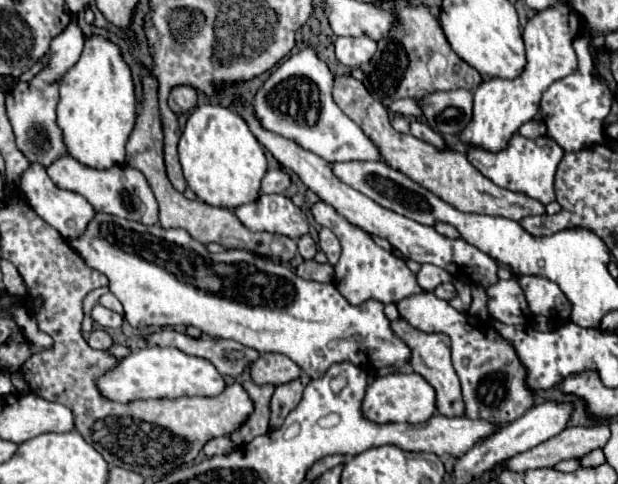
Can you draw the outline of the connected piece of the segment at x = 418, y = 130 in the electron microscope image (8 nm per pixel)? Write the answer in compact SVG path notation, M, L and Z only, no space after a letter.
M414 119L414 121L410 123L410 133L412 133L414 137L418 137L418 139L426 141L426 143L432 143L432 145L440 147L440 149L444 149L444 147L446 147L444 139L442 139L436 131L432 131L426 123L422 123L422 121L418 121L418 119Z

